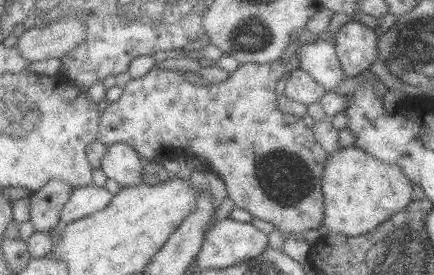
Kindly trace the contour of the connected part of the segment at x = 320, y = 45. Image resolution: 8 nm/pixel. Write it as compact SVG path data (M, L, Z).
M316 39L306 41L297 48L297 66L324 88L324 92L335 92L344 72L341 70L335 51L335 41Z

